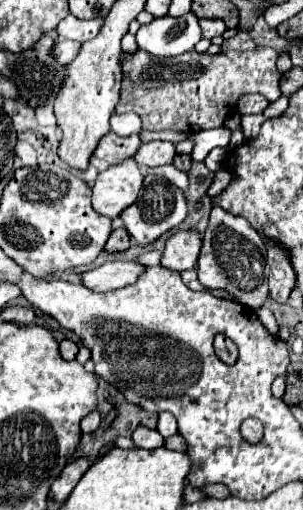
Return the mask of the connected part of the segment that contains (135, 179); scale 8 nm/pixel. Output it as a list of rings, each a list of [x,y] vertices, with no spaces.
[[[125,159],[119,165],[107,167],[97,175],[93,185],[93,209],[99,215],[115,219],[129,207],[143,185],[143,173],[135,159]]]

